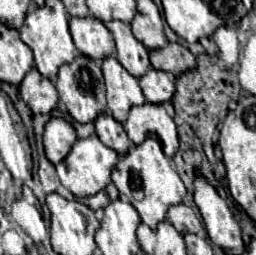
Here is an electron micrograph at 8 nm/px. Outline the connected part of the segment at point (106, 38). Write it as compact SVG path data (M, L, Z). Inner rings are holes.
M92 16L72 18L70 34L72 34L76 50L92 60L104 60L114 54L114 40L108 28Z

